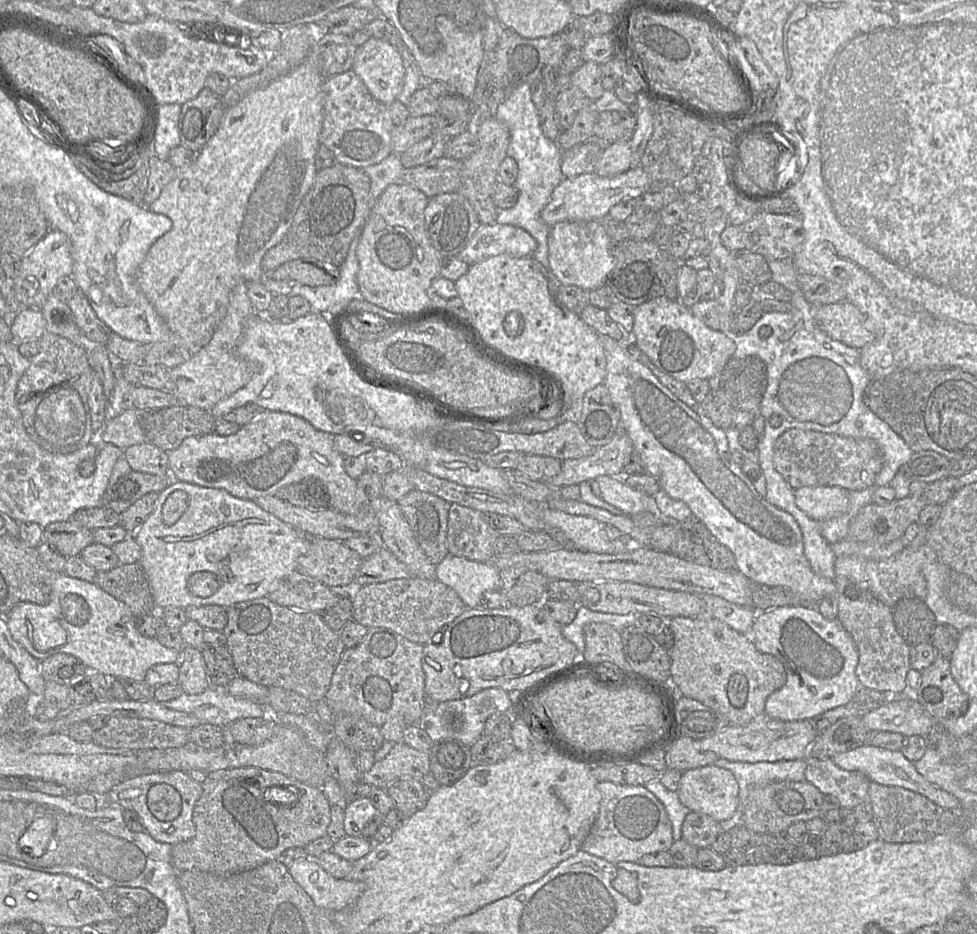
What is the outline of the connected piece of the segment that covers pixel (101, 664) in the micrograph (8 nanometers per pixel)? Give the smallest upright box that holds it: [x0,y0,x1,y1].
[5,574,181,682]

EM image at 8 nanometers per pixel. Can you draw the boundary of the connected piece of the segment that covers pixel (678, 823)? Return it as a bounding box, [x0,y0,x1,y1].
[645,779,690,840]

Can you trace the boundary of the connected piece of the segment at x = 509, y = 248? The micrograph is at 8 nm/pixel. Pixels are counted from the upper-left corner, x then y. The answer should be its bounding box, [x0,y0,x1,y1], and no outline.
[456,223,536,266]

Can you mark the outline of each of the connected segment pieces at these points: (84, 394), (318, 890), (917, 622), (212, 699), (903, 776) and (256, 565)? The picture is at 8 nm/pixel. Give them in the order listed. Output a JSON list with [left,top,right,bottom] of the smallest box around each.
[[15,333,96,454],[288,859,365,910],[892,597,937,645],[159,687,268,727],[832,745,960,809],[133,480,308,607]]

